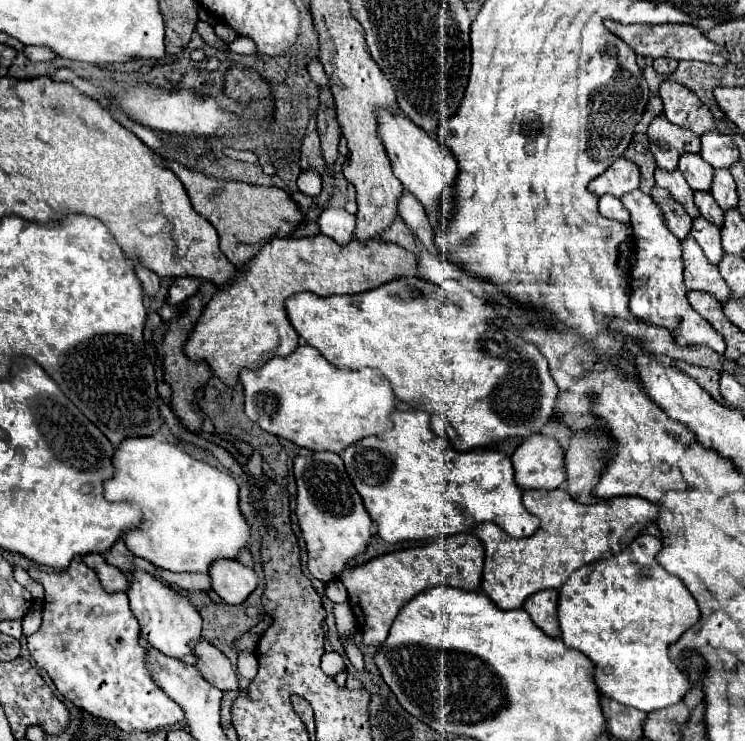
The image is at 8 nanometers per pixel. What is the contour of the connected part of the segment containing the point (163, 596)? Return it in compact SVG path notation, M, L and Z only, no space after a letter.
M132 571L130 575L130 587L126 591L130 599L130 609L136 615L140 623L142 637L158 651L170 657L182 657L192 653L190 641L200 639L202 631L202 617L196 611L196 607L190 603L186 595L172 589L162 579L156 579L154 575L148 575L146 571Z

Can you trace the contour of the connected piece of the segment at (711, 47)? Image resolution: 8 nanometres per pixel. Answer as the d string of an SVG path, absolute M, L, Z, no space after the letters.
M606 19L604 25L608 31L612 31L616 37L620 37L626 45L630 45L636 55L642 55L642 57L650 57L650 59L670 57L676 61L694 59L694 61L704 61L704 63L714 63L714 65L724 65L728 61L728 53L724 51L724 47L708 41L700 33L700 29L696 29L692 25L672 25L672 23L666 23L666 25L622 25L622 23L616 23L610 19Z

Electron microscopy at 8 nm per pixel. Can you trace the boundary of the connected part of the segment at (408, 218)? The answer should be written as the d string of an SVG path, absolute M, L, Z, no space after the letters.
M404 191L400 195L398 215L408 223L408 227L416 233L416 237L428 247L428 251L432 255L436 255L438 259L442 259L442 255L434 243L434 227L430 225L424 207L420 207L420 201L414 195L408 195L408 191Z

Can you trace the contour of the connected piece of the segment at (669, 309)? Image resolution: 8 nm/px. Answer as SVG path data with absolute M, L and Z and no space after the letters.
M640 189L630 191L622 197L624 207L630 211L632 217L632 233L636 237L636 255L638 261L632 267L632 297L630 297L630 311L634 317L670 329L672 337L680 347L692 345L708 345L716 353L726 351L724 337L704 319L700 313L692 309L688 303L688 289L684 287L684 265L682 265L682 251L680 239L676 239L670 229L664 225L664 217L660 207L652 201L650 195L642 193Z

